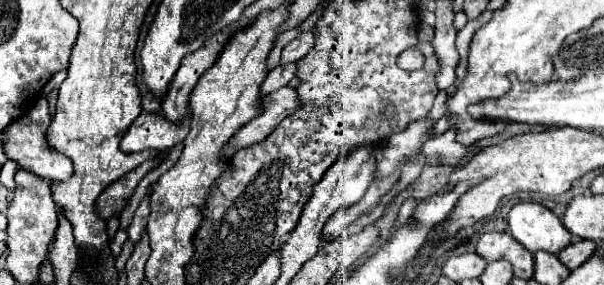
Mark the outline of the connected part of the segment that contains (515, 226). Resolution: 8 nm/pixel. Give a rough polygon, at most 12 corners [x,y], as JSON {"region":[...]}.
{"region":[[517,203],[509,231],[531,253],[557,255],[573,241],[539,203]]}

